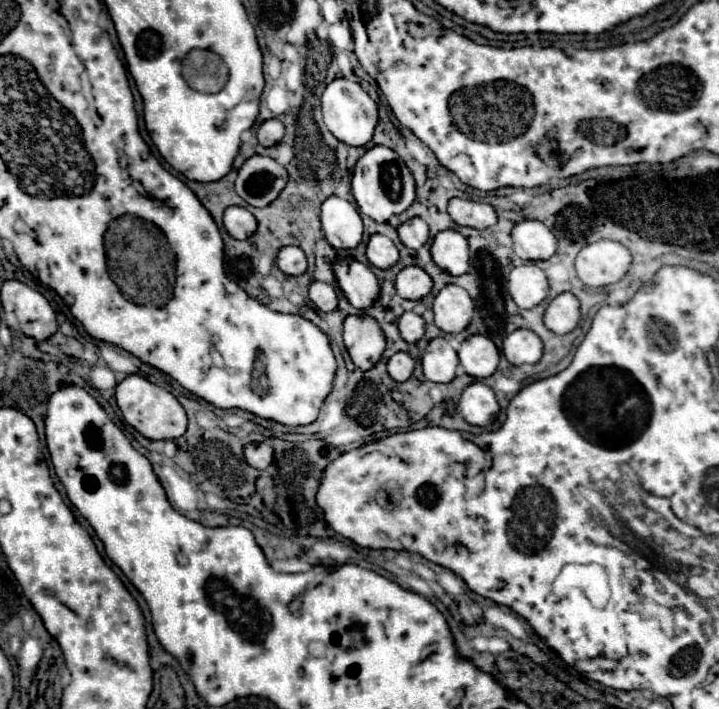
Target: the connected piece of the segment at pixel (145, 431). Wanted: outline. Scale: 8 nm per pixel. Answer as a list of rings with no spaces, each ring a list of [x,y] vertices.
[[[127,376],[123,382],[119,382],[115,388],[115,398],[123,412],[123,418],[145,438],[173,440],[183,436],[187,430],[187,414],[179,400],[165,388],[159,388],[157,384],[145,380],[143,376]]]

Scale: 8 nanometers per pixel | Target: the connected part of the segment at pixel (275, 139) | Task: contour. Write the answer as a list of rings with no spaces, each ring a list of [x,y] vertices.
[[[271,118],[271,120],[263,122],[259,132],[257,132],[257,138],[259,138],[261,146],[275,146],[275,144],[281,142],[283,136],[285,136],[285,126],[277,118]]]

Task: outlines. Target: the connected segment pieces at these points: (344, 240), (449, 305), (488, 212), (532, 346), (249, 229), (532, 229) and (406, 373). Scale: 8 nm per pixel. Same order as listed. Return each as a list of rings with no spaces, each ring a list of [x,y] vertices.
[[[329,196],[321,206],[321,224],[333,248],[357,248],[361,244],[363,222],[351,202]]]
[[[449,284],[437,294],[433,302],[433,312],[435,324],[443,332],[463,332],[473,318],[473,300],[461,286]]]
[[[453,198],[453,200],[449,200],[447,212],[459,226],[471,226],[477,230],[485,230],[485,228],[497,224],[495,208],[489,204],[473,202],[473,200]]]
[[[521,328],[505,338],[503,354],[515,366],[537,364],[543,356],[543,342],[535,332]]]
[[[243,206],[227,208],[225,216],[223,216],[223,222],[225,222],[227,232],[237,240],[247,240],[257,230],[255,216]]]
[[[537,220],[519,222],[511,232],[511,240],[513,252],[523,260],[549,260],[557,252],[555,234],[543,222]]]
[[[397,352],[395,356],[389,358],[387,370],[389,370],[389,376],[393,380],[405,382],[411,378],[411,374],[415,370],[415,358],[411,358],[407,352]]]

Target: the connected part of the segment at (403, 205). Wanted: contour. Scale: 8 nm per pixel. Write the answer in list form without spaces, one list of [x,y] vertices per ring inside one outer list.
[[[373,146],[359,158],[353,170],[351,188],[361,212],[377,222],[387,222],[391,216],[399,216],[415,200],[415,178],[411,170],[397,152],[385,146]]]

